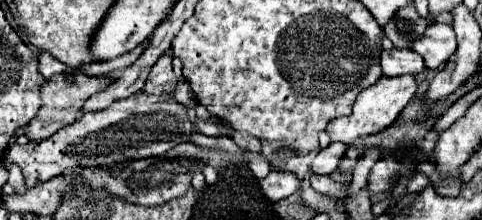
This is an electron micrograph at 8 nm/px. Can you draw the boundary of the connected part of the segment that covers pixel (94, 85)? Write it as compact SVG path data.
M52 75L50 79L44 81L44 85L40 87L40 97L42 97L42 107L38 109L36 117L28 123L26 127L26 137L30 141L42 141L48 139L50 135L54 135L58 129L74 123L76 113L82 111L82 105L88 97L92 97L94 93L104 91L110 83L112 83L112 75L108 77L86 77L86 75L76 75L74 83L68 83L66 75Z

